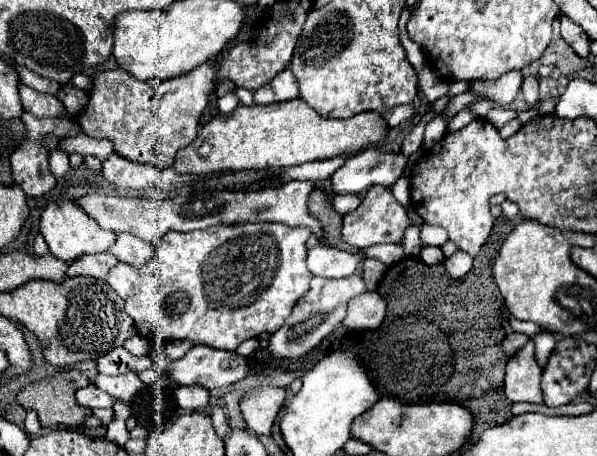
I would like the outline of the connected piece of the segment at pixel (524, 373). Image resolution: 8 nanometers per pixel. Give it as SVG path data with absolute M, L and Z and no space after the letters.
M532 339L520 347L506 365L506 377L504 377L504 393L512 403L518 401L530 401L530 403L542 403L542 391L540 391L540 365L536 361L535 345Z

